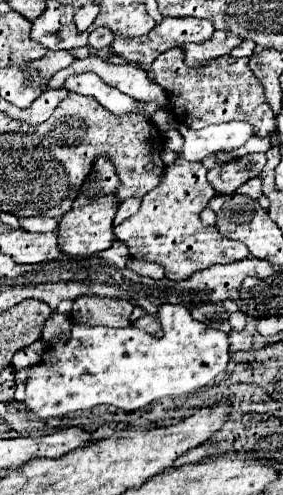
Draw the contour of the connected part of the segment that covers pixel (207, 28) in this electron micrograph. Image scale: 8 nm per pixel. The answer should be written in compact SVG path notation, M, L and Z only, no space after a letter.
M165 16L147 36L141 38L123 38L115 36L111 52L121 54L129 62L143 64L149 70L149 64L165 50L175 48L183 42L201 42L213 34L213 24L199 18L169 18Z

